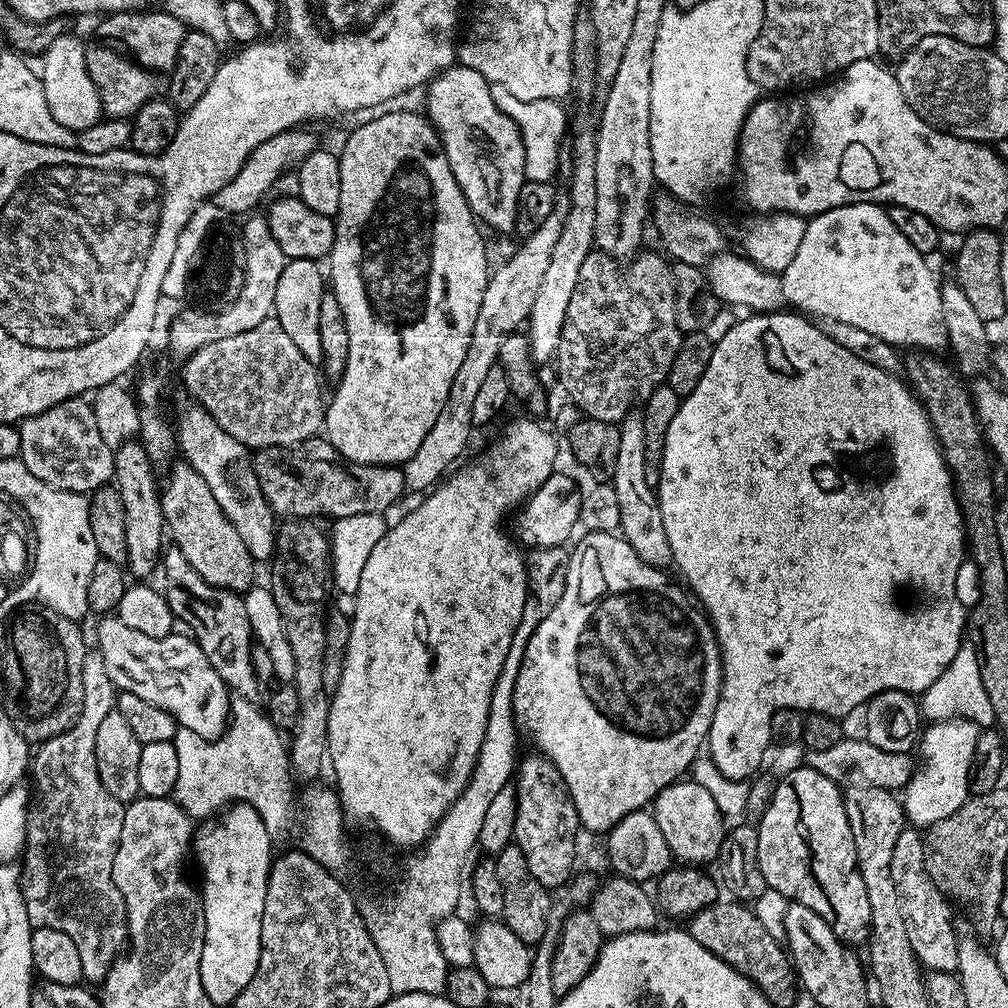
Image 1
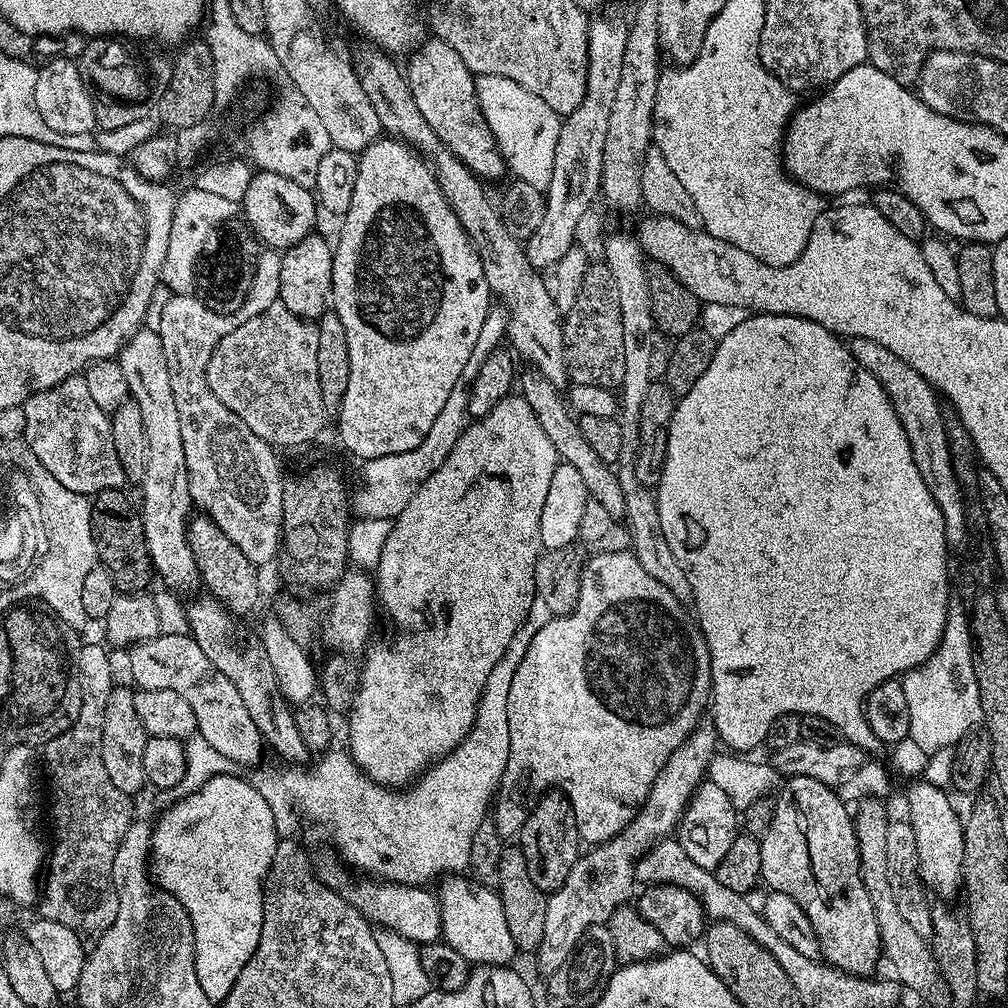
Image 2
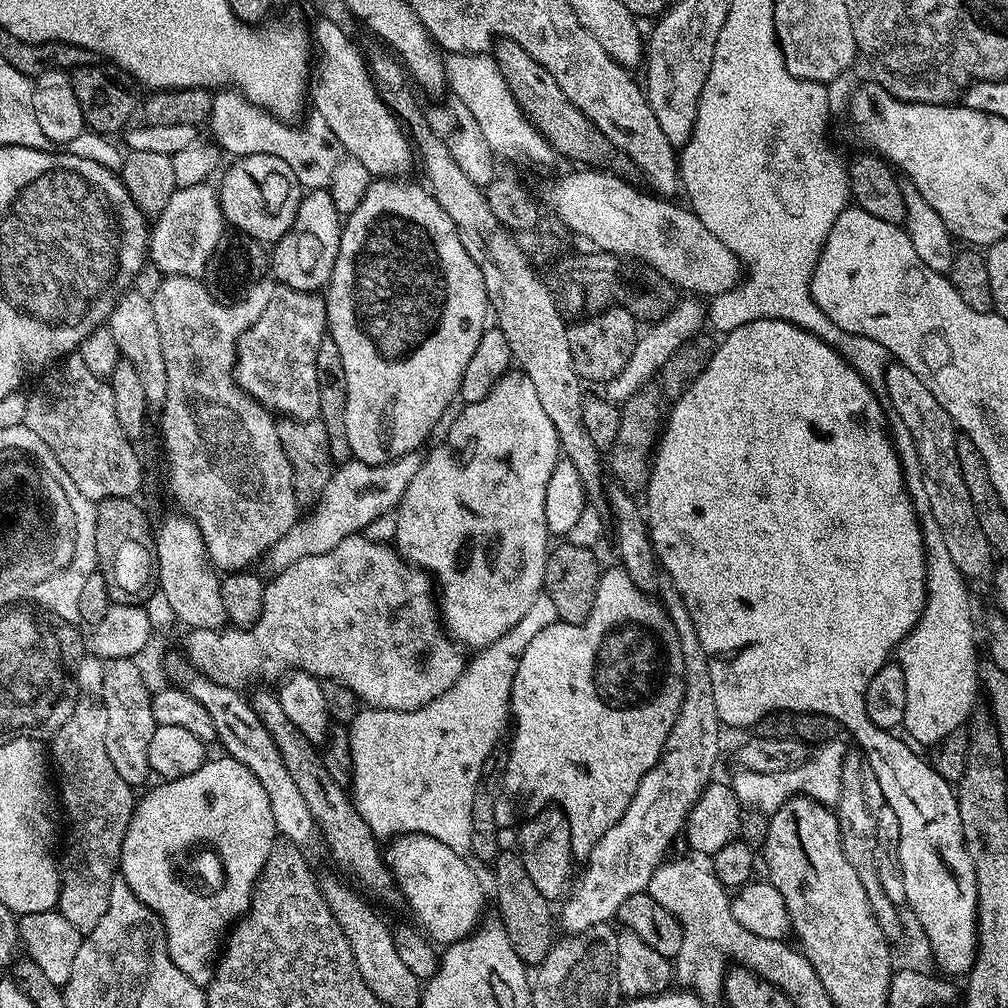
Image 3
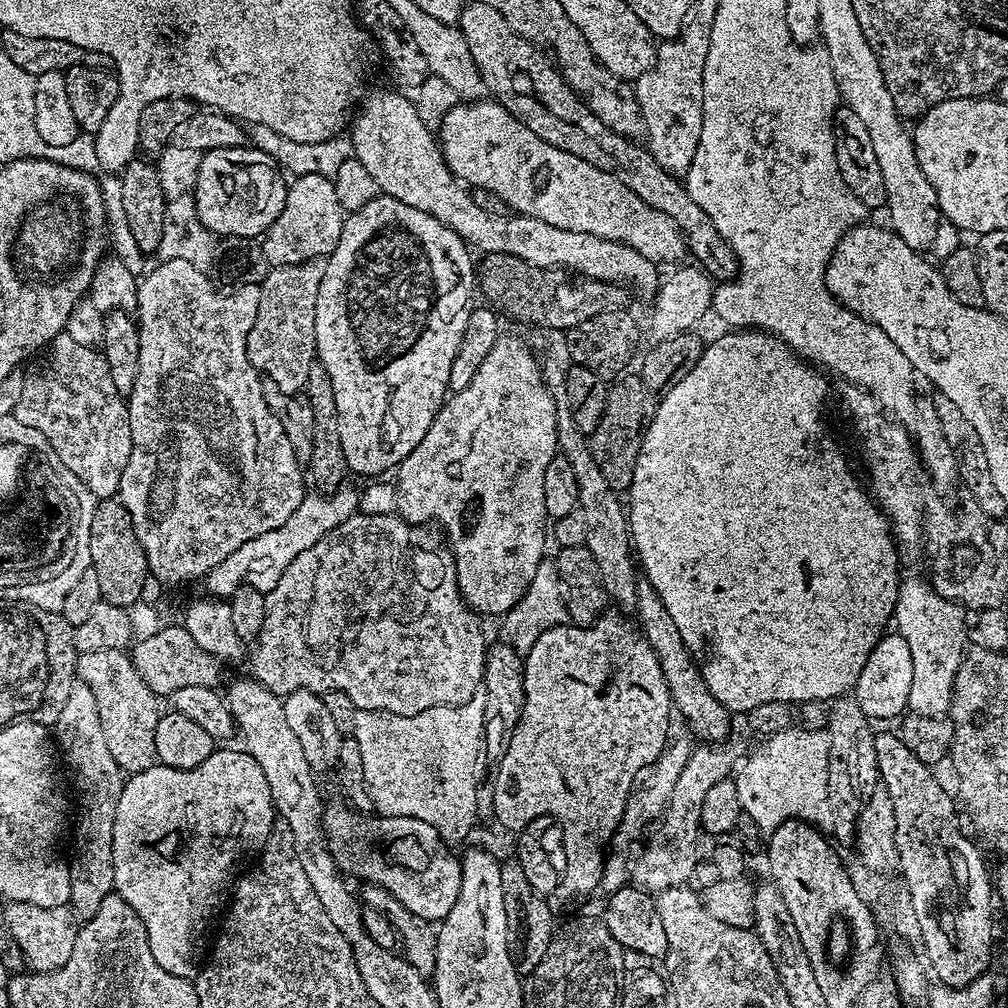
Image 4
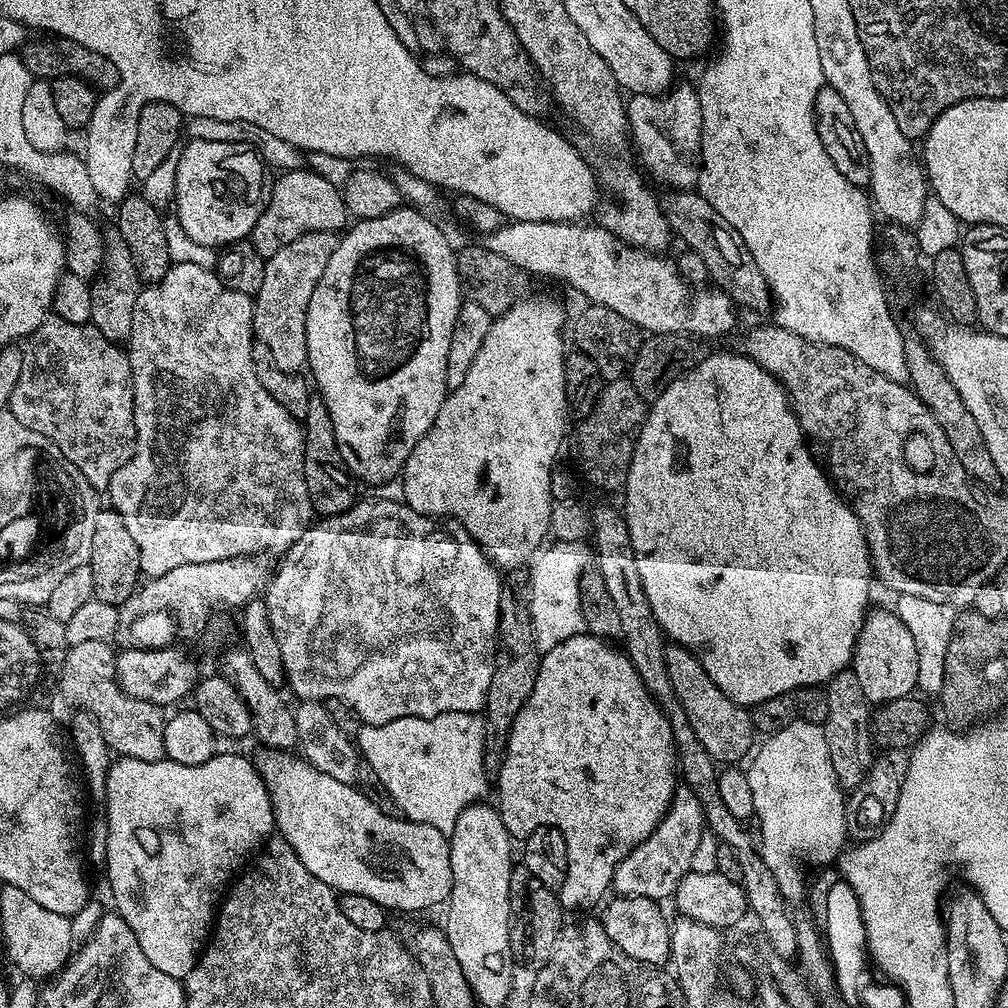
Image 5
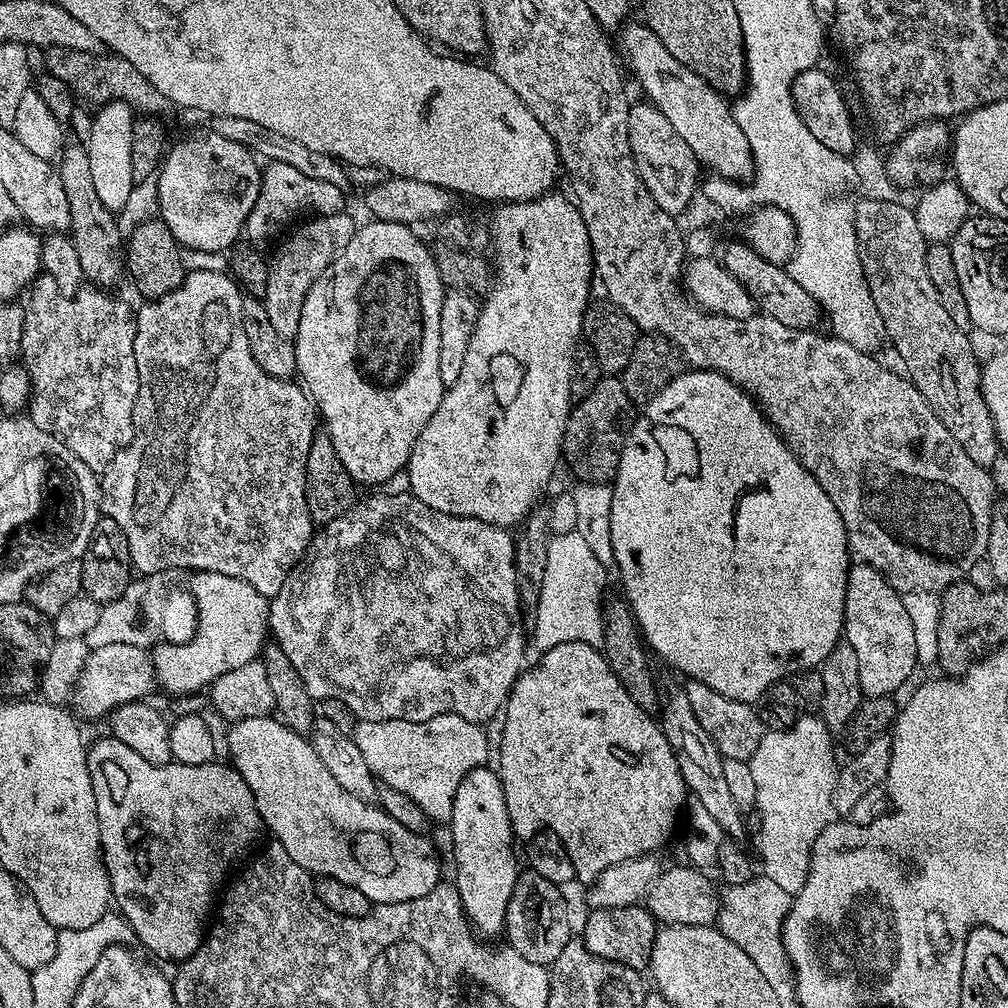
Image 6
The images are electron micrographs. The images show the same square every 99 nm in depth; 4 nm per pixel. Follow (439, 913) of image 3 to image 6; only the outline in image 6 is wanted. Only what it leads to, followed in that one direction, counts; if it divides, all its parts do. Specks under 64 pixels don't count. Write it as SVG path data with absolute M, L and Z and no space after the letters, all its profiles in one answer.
M272 714L264 717L246 717L244 720L235 721L229 728L232 728L228 732L228 752L232 755L232 760L230 759L231 767L235 768L238 774L242 774L246 786L250 786L263 827L267 831L268 828L272 831L271 839L277 844L286 846L286 854L290 854L290 858L294 858L294 862L298 862L298 866L302 866L305 873L312 875L313 872L313 877L316 878L322 876L338 878L338 882L346 882L346 886L355 886L357 890L362 890L362 894L366 894L366 898L370 898L373 905L410 902L414 898L422 898L422 894L430 894L430 890L434 890L434 886L441 883L440 860L436 857L435 846L427 840L429 837L423 832L406 830L406 826L394 822L394 818L390 818L390 814L386 814L375 803L362 798L354 798L354 794L342 790L342 786L338 786L337 780L334 779L334 774L330 774L330 770L326 770L326 765L322 763L322 758L318 758L311 739L307 735L290 730L283 720Z

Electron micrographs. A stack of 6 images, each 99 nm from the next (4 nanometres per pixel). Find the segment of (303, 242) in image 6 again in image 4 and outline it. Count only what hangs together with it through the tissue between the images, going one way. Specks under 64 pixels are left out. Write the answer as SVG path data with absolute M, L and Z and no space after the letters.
M307 262L271 267L260 284L257 317L247 335L247 356L253 368L292 395L307 387L310 366L316 362L314 313L323 272L316 266Z

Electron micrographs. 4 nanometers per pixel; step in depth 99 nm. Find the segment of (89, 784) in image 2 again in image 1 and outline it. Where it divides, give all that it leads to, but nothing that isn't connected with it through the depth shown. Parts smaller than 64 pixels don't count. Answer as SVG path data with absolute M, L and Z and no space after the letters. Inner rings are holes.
M82 683L82 710L78 718L66 732L43 741L37 752L35 749L30 760L32 784L22 853L24 868L22 864L18 872L29 925L70 934L70 938L74 938L74 946L78 946L84 980L88 982L104 980L110 966L125 951L128 942L126 902L114 886L112 873L114 854L118 854L118 842L122 838L122 818L126 805L114 798L106 786L102 786L102 778L98 778L98 762L94 758L94 738L98 734L98 726L106 714L117 707L117 695L118 692L100 692L96 700L88 700L88 684ZM84 720L96 720L96 724L92 724L92 728L84 728ZM68 732L80 732L80 736L72 736L72 740L68 740Z

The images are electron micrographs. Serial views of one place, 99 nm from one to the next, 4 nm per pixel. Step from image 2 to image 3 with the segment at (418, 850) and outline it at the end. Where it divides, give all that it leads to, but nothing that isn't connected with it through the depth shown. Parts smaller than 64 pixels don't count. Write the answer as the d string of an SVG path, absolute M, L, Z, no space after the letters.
M546 594L534 598L530 611L523 616L498 642L467 661L460 683L434 698L426 706L412 712L399 712L389 708L361 707L351 724L347 725L349 750L351 752L350 797L360 817L370 826L377 838L408 836L411 832L421 832L436 838L450 850L467 853L471 846L471 806L474 790L482 774L484 760L501 743L500 735L510 724L510 705L514 674L518 670L520 656L530 646L530 641L546 626L557 623L554 602Z

